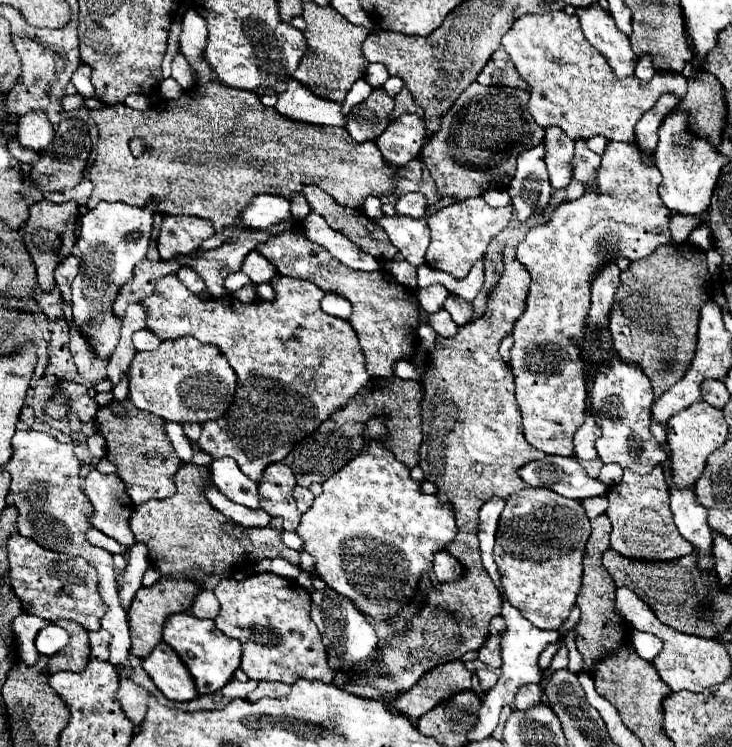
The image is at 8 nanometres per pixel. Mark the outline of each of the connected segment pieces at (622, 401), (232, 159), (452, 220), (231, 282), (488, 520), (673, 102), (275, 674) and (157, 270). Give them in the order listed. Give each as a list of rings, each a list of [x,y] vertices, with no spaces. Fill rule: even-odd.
[[[616,351],[608,357],[608,369],[602,369],[592,387],[592,415],[602,429],[602,437],[596,441],[598,457],[604,463],[618,463],[622,469],[632,469],[636,473],[650,473],[652,467],[668,459],[668,453],[650,433],[650,409],[654,405],[654,391],[650,379],[636,363],[626,363]]]
[[[188,9],[182,25],[184,31],[180,47],[186,61],[192,63],[198,71],[200,85],[184,91],[176,101],[160,101],[146,111],[136,111],[126,105],[106,105],[104,109],[90,113],[100,127],[100,139],[96,161],[90,167],[88,175],[94,183],[88,209],[96,207],[96,203],[100,201],[124,201],[136,207],[154,203],[156,211],[162,215],[194,215],[210,219],[216,233],[230,227],[234,233],[226,241],[236,241],[240,235],[252,231],[252,227],[240,227],[238,219],[252,203],[252,199],[262,193],[282,195],[284,199],[290,199],[294,193],[300,193],[304,185],[318,185],[346,207],[360,207],[370,195],[382,197],[394,193],[400,167],[384,161],[374,141],[356,143],[344,127],[322,127],[288,121],[280,117],[274,107],[262,105],[254,91],[220,85],[216,77],[212,77],[212,71],[204,65],[204,45],[208,35],[204,19],[194,9]],[[136,137],[144,139],[146,143],[146,151],[140,157],[134,157],[130,149],[130,141]]]
[[[468,197],[450,207],[444,207],[428,217],[432,241],[426,251],[426,265],[446,271],[456,279],[464,279],[470,267],[486,255],[486,241],[492,241],[512,217],[512,205],[490,207],[482,197]]]
[[[242,271],[232,273],[232,275],[226,279],[226,289],[228,289],[230,293],[234,293],[234,291],[240,289],[242,285],[246,285],[246,281],[248,281],[248,277],[246,277]]]
[[[492,497],[490,501],[486,501],[486,505],[480,509],[480,531],[478,531],[484,569],[488,571],[488,575],[492,577],[492,581],[496,583],[500,593],[502,593],[502,589],[500,589],[500,575],[498,575],[496,563],[492,559],[492,547],[494,547],[494,535],[496,535],[498,519],[500,519],[500,513],[502,513],[504,505],[506,505],[506,501],[500,499],[500,497]]]
[[[664,95],[656,101],[656,105],[646,111],[640,121],[636,123],[636,139],[638,139],[638,147],[644,151],[644,153],[650,153],[650,151],[656,151],[656,145],[658,145],[658,127],[660,127],[660,121],[664,119],[664,115],[674,109],[678,105],[680,99],[672,97],[672,95]]]
[[[256,573],[244,581],[224,577],[216,589],[220,613],[216,627],[242,643],[240,669],[254,681],[282,681],[292,685],[304,677],[310,681],[332,683],[334,673],[326,663],[326,649],[318,627],[310,619],[310,593],[298,581],[276,577],[274,573]]]
[[[144,259],[140,265],[136,265],[136,273],[134,273],[134,281],[124,285],[124,289],[120,289],[120,297],[116,297],[116,315],[124,317],[124,311],[130,303],[140,303],[146,297],[152,295],[154,283],[158,277],[164,277],[168,273],[176,273],[180,267],[176,265],[176,259],[172,261],[148,261]]]

